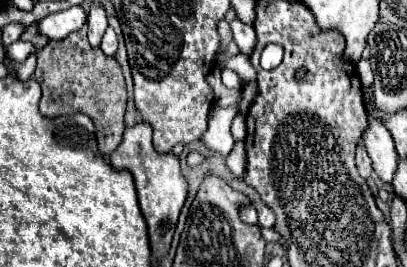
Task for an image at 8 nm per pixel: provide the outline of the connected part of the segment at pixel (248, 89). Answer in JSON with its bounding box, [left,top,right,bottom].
[240,83,256,117]

